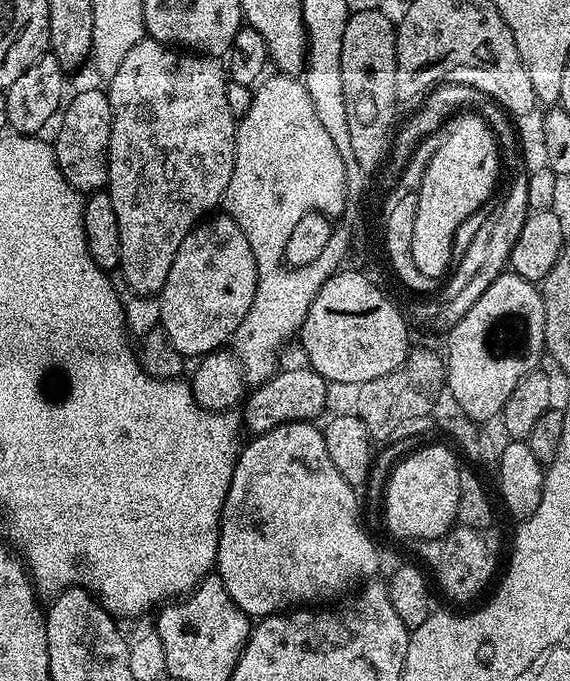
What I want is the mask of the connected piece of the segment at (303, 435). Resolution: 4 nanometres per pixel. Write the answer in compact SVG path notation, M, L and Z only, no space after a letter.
M312 422L280 424L262 436L249 439L249 444L247 441L241 447L240 454L236 458L236 469L232 475L228 497L220 515L220 545L218 546L214 572L215 575L222 578L230 598L234 598L236 605L249 618L274 616L278 612L292 610L297 606L319 605L316 604L319 600L324 600L327 596L336 596L339 592L346 591L347 588L353 587L352 589L355 589L361 582L375 577L372 575L380 568L380 552L376 549L375 542L364 533L364 528L360 525L360 504L356 501L357 489L351 488L346 482L346 478L342 478L342 474L338 474L334 462L330 462L330 458L326 454L324 433L319 427L315 428L316 426Z

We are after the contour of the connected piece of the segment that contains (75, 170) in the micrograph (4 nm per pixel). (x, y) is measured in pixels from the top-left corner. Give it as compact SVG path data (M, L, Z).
M103 87L84 88L71 100L72 97L59 117L60 129L56 132L56 140L54 139L56 161L70 186L74 186L81 194L91 194L103 189L108 183L112 107Z

